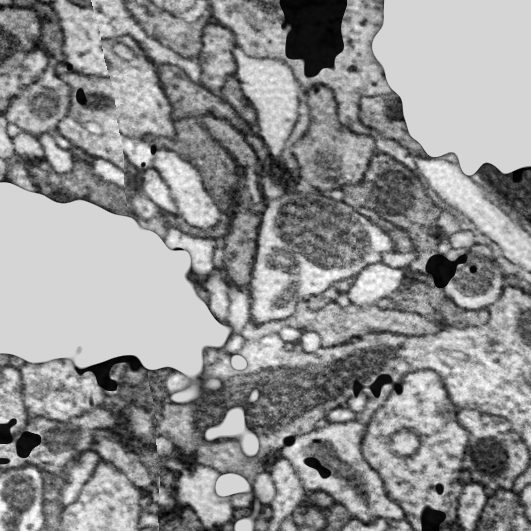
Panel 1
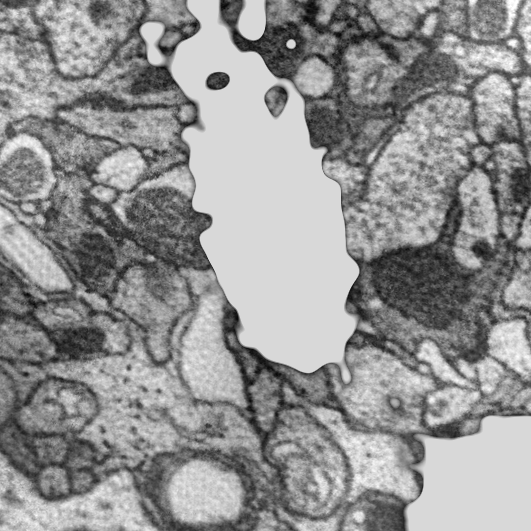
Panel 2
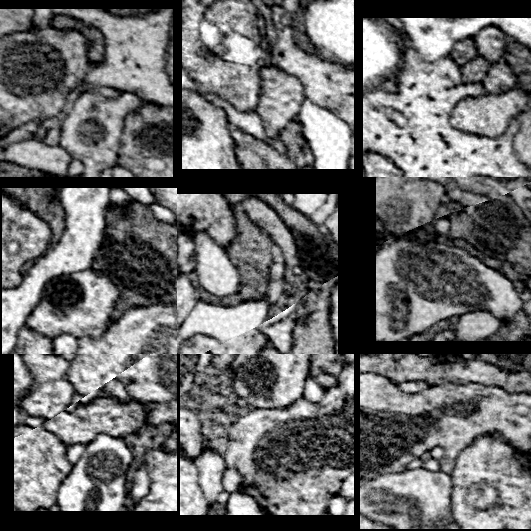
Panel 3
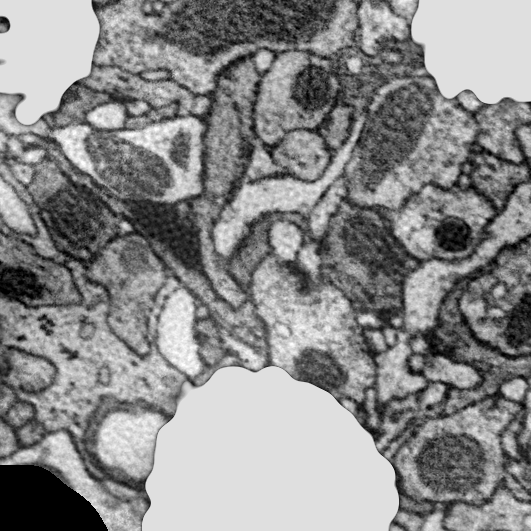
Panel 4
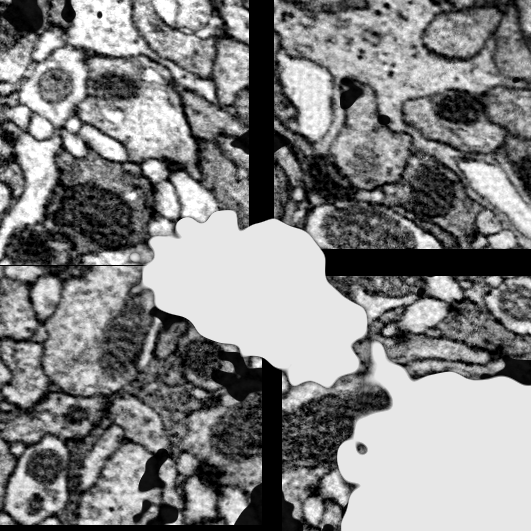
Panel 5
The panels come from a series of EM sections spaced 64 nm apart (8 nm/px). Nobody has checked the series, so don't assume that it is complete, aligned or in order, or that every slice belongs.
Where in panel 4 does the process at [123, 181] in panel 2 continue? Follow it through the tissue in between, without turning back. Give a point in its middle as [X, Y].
[111, 116]

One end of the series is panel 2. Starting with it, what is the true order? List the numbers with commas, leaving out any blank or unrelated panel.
2, 1, 5, 3, 4

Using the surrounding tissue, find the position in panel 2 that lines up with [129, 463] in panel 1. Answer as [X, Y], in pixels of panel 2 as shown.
[376, 43]

